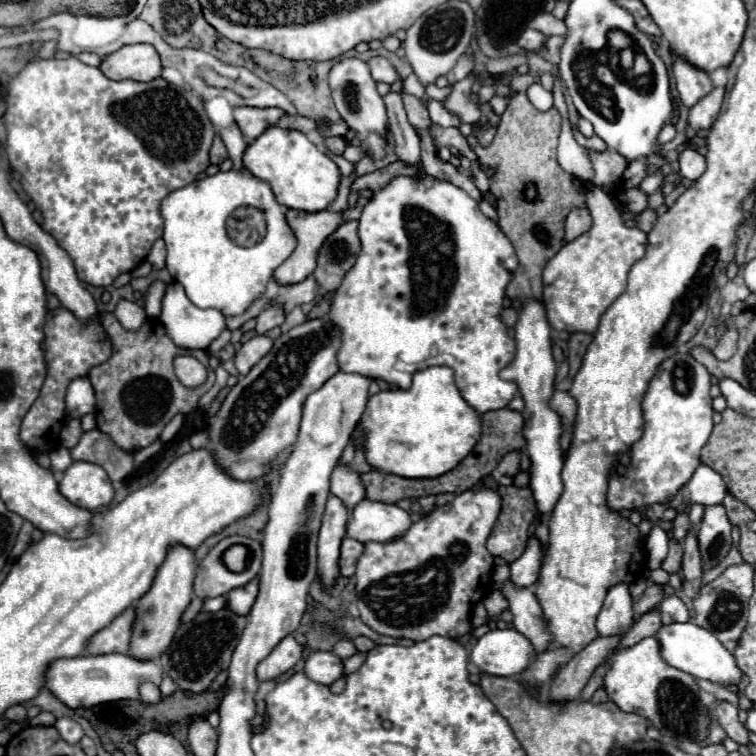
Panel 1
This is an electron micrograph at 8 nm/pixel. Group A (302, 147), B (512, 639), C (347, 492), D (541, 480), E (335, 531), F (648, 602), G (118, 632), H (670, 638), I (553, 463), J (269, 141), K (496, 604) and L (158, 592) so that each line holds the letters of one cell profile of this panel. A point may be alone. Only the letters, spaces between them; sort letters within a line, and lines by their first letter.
A J
B
C
D I
E
F
G
H
K
L

